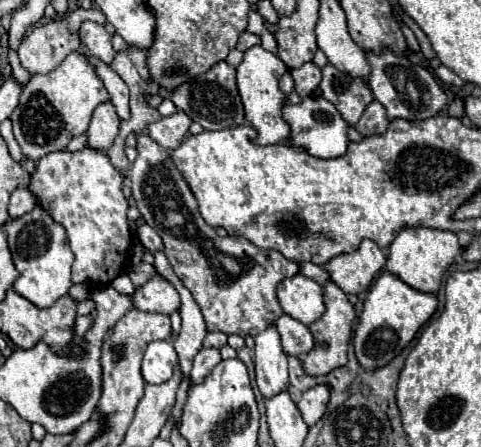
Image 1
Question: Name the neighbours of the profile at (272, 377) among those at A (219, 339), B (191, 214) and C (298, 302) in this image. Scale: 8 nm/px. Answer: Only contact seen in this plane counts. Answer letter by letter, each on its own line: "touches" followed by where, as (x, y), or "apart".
A: apart
B: touches (263, 331)
C: apart

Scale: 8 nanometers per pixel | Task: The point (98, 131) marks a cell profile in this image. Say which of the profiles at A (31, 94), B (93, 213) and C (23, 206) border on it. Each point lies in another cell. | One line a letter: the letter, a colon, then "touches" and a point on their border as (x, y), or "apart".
A: touches (92, 112)
B: touches (96, 148)
C: apart

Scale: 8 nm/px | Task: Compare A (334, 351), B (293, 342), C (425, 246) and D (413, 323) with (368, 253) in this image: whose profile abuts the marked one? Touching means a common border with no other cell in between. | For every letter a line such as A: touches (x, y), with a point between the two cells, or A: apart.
A: touches (338, 287)
B: apart
C: touches (386, 260)
D: touches (375, 277)

